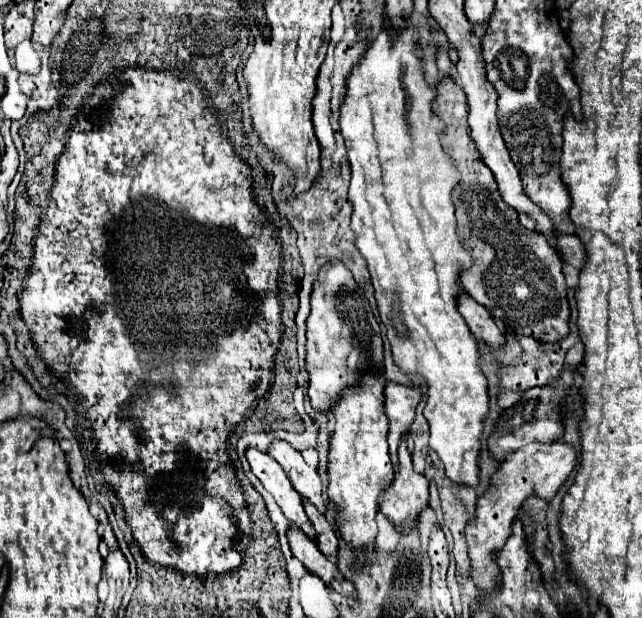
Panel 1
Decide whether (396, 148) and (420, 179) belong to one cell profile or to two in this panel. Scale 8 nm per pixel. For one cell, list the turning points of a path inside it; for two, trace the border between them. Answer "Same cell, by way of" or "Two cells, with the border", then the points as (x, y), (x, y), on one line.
Same cell, by way of (407, 164)

